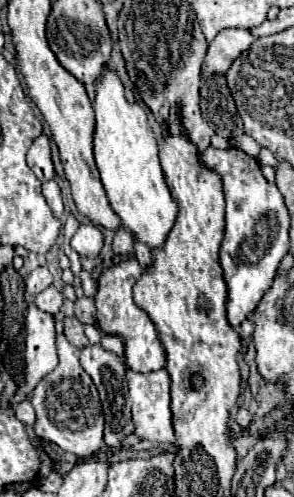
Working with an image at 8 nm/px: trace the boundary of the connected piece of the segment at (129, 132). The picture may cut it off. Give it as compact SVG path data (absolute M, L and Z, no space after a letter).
M107 67L101 79L95 83L93 109L93 153L109 203L121 217L123 227L127 227L137 241L143 241L149 247L161 247L175 223L177 203L171 199L171 193L165 185L157 157L157 141L147 115L135 101L133 91L121 83L117 71L111 67Z

